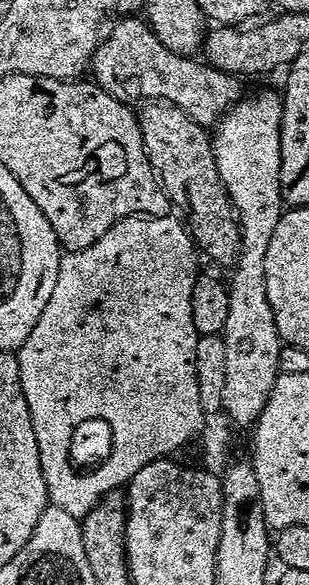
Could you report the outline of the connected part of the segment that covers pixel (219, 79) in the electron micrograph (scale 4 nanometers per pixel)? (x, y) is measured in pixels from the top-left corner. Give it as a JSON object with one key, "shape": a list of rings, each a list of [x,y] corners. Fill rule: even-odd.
{"shape":[[[138,17],[119,18],[118,24],[110,32],[105,32],[104,38],[90,56],[89,70],[93,82],[121,103],[129,104],[130,99],[171,103],[184,109],[184,113],[188,113],[188,117],[192,117],[192,121],[202,127],[213,128],[243,98],[243,80],[205,61],[197,63],[197,58],[172,53],[172,49],[160,45],[160,37],[156,37],[149,22],[134,18]]]}

